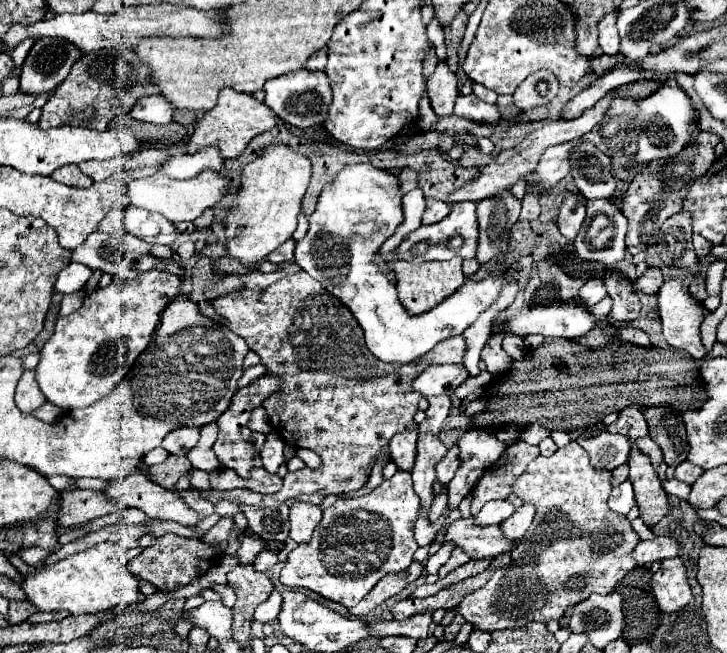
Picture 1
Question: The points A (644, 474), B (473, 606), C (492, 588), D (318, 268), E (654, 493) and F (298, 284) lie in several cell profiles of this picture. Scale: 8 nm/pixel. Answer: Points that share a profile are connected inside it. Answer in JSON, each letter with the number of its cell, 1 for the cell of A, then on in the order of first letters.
{"A":1,"B":2,"C":2,"D":3,"E":1,"F":4}

